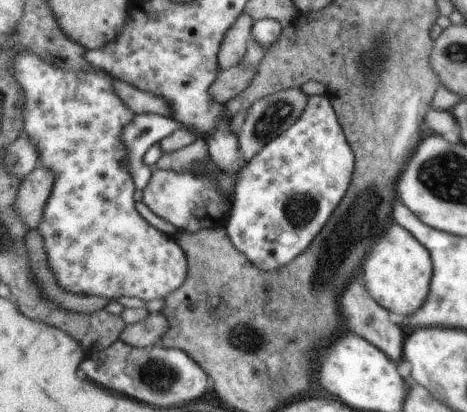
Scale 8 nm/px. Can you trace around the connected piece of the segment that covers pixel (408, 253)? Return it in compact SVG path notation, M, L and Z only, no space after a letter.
M397 223L391 225L377 241L370 244L370 249L362 258L361 280L367 294L385 310L391 312L399 324L399 316L410 316L425 304L430 290L430 278L433 266L428 250L419 244Z

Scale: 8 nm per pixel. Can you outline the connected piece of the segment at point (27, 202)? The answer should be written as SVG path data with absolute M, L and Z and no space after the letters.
M38 164L21 182L15 200L15 211L26 222L29 230L37 229L42 221L47 203L54 193L56 172Z

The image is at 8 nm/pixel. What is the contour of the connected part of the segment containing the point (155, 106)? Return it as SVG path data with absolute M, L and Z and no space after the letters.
M119 79L114 82L114 90L135 115L153 113L172 118L172 103L168 103L165 97L142 91Z

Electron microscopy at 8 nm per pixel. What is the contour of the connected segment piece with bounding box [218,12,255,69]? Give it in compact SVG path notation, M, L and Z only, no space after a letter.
M243 12L236 24L231 27L231 30L228 30L225 40L223 41L222 49L218 54L221 69L228 69L244 62L243 58L245 58L245 54L247 54L247 42L249 42L250 37L252 37L252 28L253 24L255 24L255 20L253 20L251 24L249 20L247 20L247 17L249 16Z

